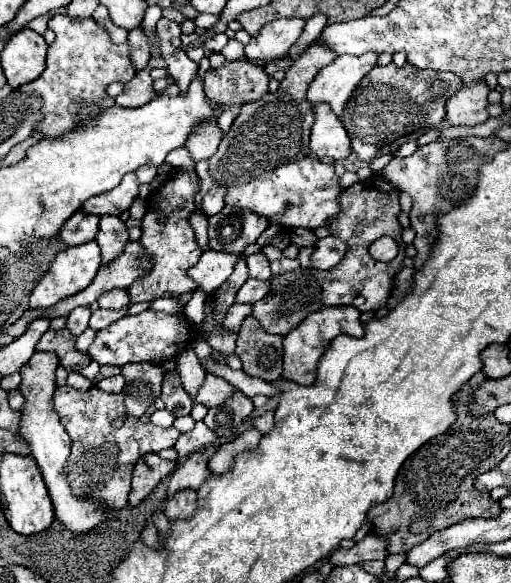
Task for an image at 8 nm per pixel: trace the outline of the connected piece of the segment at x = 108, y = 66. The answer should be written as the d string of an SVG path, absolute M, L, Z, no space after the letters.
M53 16L49 20L49 28L57 38L49 46L47 68L37 80L21 86L17 92L25 92L41 100L43 120L33 132L53 140L65 132L79 130L81 122L77 120L77 116L85 108L99 106L99 100L107 98L105 88L115 82L115 78L117 82L127 84L137 70L133 68L133 62L129 58L129 44L113 44L109 34L93 18L73 20L67 16Z

